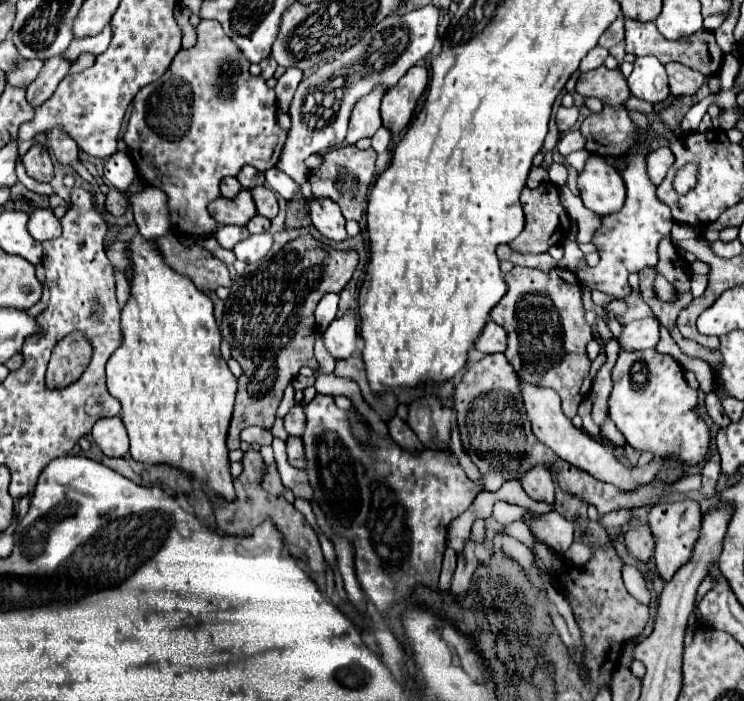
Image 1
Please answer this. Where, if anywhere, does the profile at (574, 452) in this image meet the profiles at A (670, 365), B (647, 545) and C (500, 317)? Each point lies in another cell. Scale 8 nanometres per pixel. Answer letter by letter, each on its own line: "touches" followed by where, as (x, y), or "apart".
A: touches (661, 456)
B: apart
C: touches (552, 389)

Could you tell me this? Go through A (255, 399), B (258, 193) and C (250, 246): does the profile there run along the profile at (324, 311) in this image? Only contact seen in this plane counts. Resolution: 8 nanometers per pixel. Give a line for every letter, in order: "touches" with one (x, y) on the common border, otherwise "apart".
A: touches (324, 295)
B: apart
C: apart

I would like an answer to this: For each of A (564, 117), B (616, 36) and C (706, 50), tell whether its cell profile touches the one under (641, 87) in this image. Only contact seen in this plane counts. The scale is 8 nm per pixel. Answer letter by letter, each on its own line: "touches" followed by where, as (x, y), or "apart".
A: apart
B: apart
C: touches (653, 56)

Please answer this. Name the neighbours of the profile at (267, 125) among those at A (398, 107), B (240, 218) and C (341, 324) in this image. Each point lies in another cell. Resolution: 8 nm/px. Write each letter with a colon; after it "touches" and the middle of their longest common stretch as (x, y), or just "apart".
A: apart
B: touches (208, 210)
C: apart

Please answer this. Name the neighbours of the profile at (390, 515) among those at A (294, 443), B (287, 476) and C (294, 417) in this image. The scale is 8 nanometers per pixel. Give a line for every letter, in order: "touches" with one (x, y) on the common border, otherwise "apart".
A: touches (304, 452)
B: touches (308, 483)
C: touches (305, 418)

